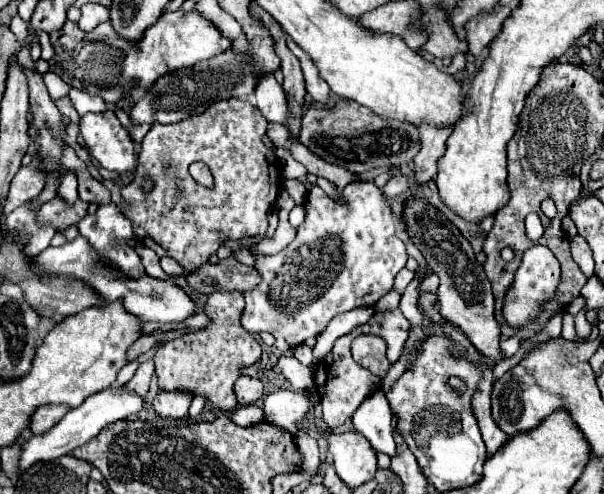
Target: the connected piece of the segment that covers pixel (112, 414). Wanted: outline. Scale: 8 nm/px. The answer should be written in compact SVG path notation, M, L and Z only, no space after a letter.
M125 384L117 386L117 388L109 386L109 388L93 394L91 398L87 398L87 402L83 402L83 406L69 410L67 416L63 416L63 420L59 424L55 424L47 434L31 436L25 442L23 454L21 454L21 468L29 468L35 462L47 462L51 458L59 458L59 456L75 450L77 446L83 446L85 442L95 438L105 426L115 424L117 420L127 420L131 416L137 416L143 406L145 406L145 400L137 392L127 390Z

